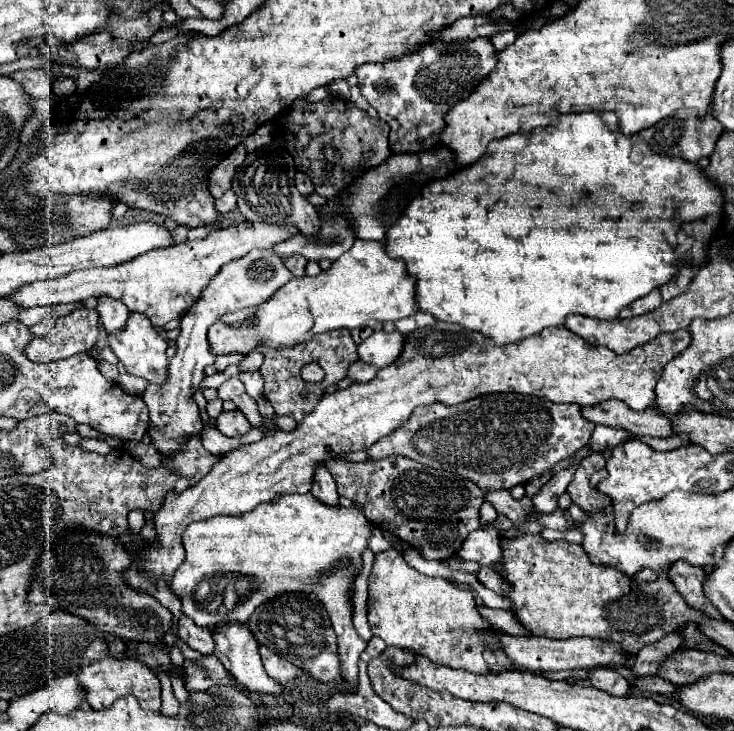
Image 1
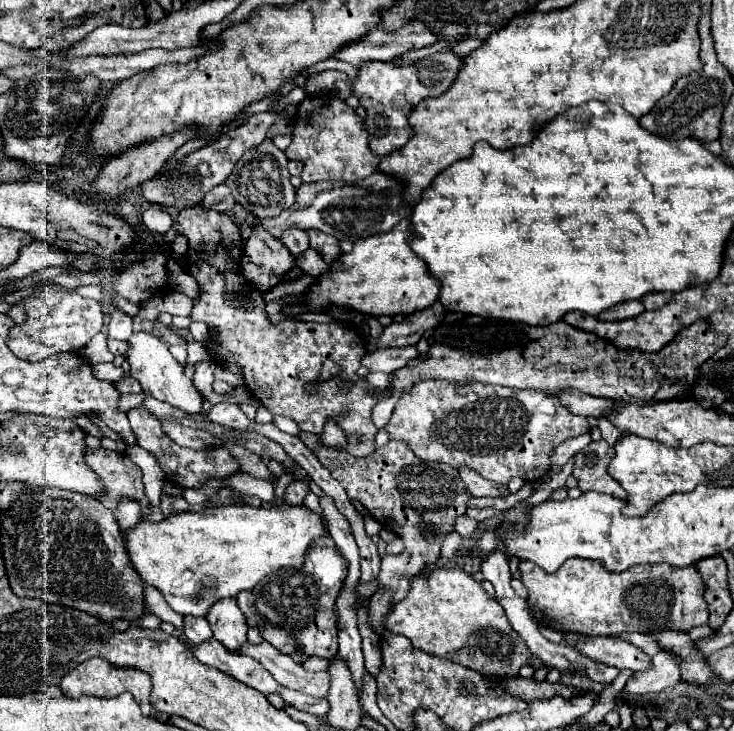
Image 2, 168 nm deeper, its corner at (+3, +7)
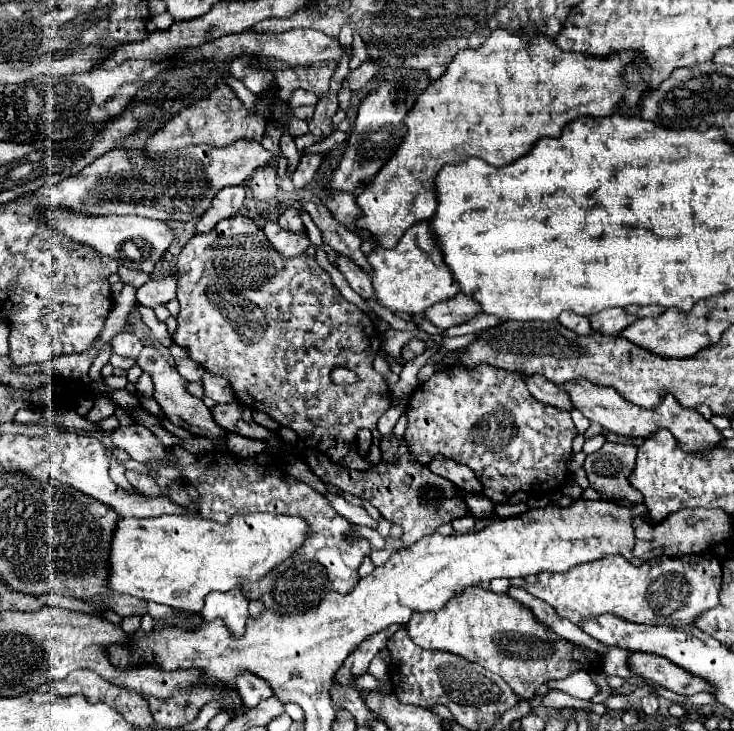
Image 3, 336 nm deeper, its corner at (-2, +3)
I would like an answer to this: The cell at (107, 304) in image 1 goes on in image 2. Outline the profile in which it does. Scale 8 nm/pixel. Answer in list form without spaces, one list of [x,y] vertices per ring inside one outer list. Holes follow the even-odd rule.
[[[115,311],[115,313],[111,315],[107,333],[109,333],[109,337],[113,337],[113,339],[129,341],[129,337],[131,337],[131,333],[133,333],[133,321],[131,321],[131,317],[125,315],[123,311]]]

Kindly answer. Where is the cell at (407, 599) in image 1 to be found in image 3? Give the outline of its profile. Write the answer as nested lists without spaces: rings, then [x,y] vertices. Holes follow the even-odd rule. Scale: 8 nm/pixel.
[[[478,585],[452,597],[438,613],[414,613],[406,629],[410,639],[422,649],[448,651],[500,675],[520,699],[534,697],[534,689],[546,681],[566,677],[568,671],[560,671],[562,659],[572,659],[572,655],[560,655],[562,651],[572,651],[572,643],[538,623],[530,609],[508,595],[498,595]]]

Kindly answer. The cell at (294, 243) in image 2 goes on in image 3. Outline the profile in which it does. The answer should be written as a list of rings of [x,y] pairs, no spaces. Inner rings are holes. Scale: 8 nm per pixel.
[[[296,207],[284,209],[282,215],[278,217],[278,225],[282,225],[282,229],[290,229],[290,233],[304,233],[306,231]]]

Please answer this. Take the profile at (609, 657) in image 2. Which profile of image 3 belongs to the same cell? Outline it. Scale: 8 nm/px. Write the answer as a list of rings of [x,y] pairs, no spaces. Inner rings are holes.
[[[628,653],[628,667],[634,675],[640,675],[642,679],[650,679],[680,695],[712,691],[710,683],[698,677],[690,677],[690,673],[686,673],[672,661],[666,661],[664,657],[654,657],[652,653]]]

